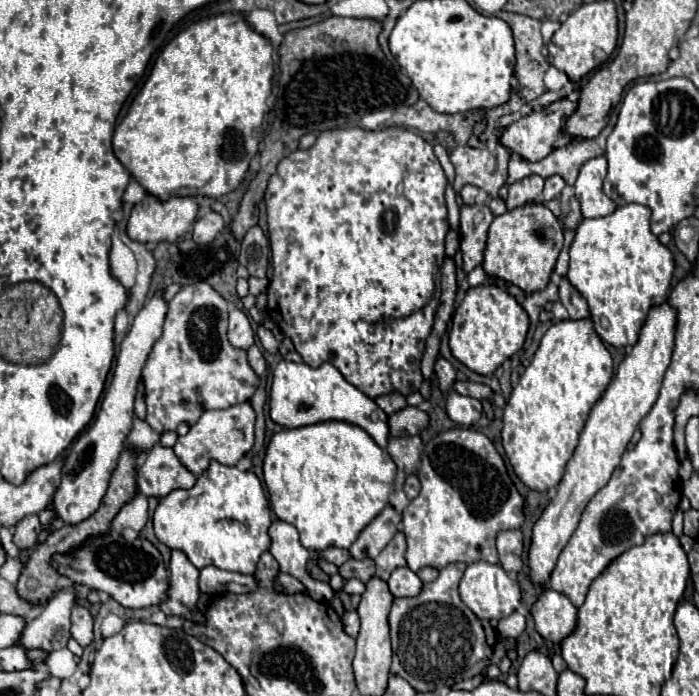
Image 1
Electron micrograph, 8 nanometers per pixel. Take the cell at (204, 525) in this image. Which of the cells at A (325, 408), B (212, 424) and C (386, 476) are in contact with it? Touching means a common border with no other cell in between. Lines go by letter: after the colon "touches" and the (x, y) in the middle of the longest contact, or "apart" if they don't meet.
A: apart
B: touches (219, 463)
C: touches (268, 497)

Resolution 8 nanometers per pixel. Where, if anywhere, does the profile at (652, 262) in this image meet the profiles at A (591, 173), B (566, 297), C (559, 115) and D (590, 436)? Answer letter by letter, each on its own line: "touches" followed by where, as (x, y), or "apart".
A: touches (601, 216)
B: touches (579, 293)
C: apart
D: touches (645, 320)

